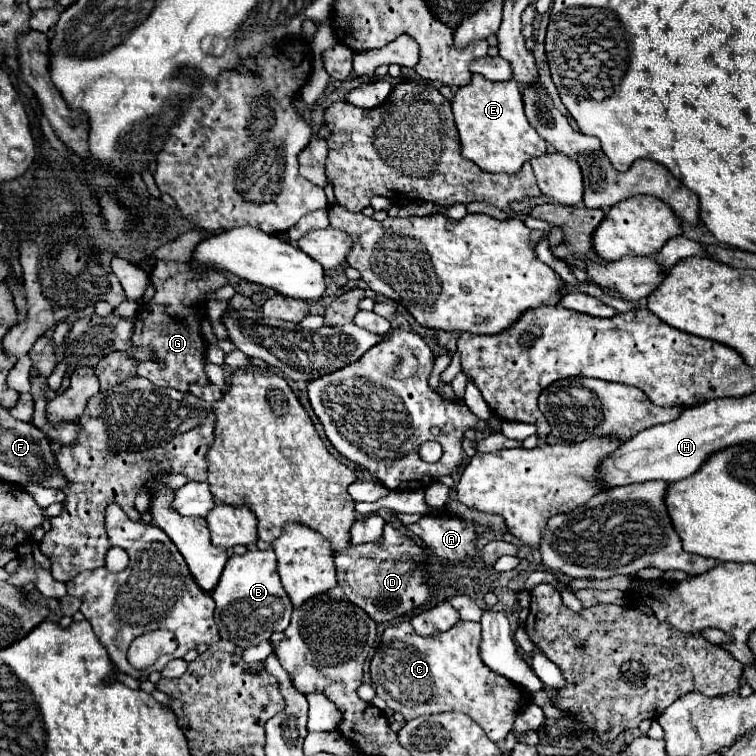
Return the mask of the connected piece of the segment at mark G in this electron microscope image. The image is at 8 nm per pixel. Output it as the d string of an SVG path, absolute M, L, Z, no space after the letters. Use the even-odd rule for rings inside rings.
M159 260L151 272L151 282L155 286L155 296L149 302L149 306L143 306L143 310L135 316L135 332L133 332L133 344L135 346L149 346L157 360L135 364L131 356L125 352L115 352L95 366L95 374L99 378L101 390L107 390L115 384L121 384L123 380L131 376L143 376L151 380L155 386L169 386L179 392L187 392L189 384L209 384L203 360L205 360L205 342L201 336L201 310L195 304L195 300L203 298L205 294L217 290L225 276L217 270L207 270L205 274L197 276L191 272L193 266L181 264L181 262L163 262ZM159 362L163 362L163 368L159 368Z

